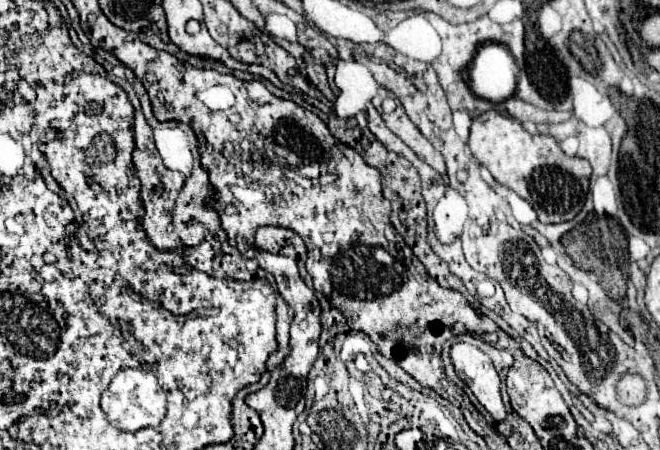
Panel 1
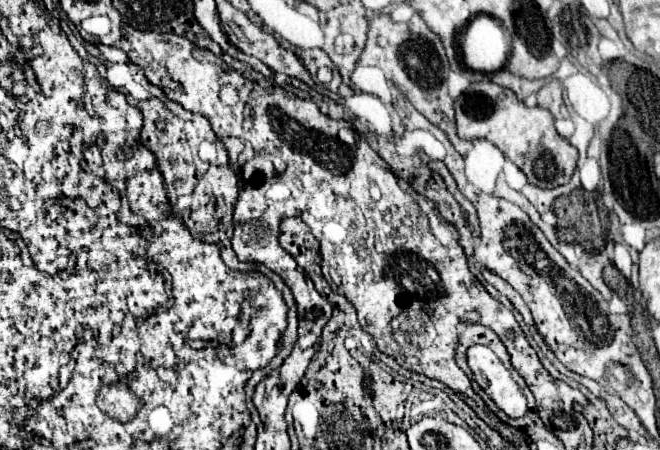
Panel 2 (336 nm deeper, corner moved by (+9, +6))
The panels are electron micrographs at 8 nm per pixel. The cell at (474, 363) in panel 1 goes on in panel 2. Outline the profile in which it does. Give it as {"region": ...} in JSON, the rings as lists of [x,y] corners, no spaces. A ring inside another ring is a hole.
{"region":[[[474,344],[466,352],[468,366],[478,386],[504,410],[510,418],[520,418],[528,412],[528,404],[518,384],[512,380],[498,356],[482,344]]]}

